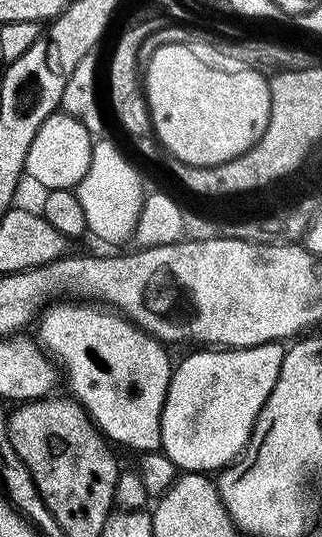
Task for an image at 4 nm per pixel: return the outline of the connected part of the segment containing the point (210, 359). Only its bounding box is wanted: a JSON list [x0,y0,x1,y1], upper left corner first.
[159,341,284,473]

